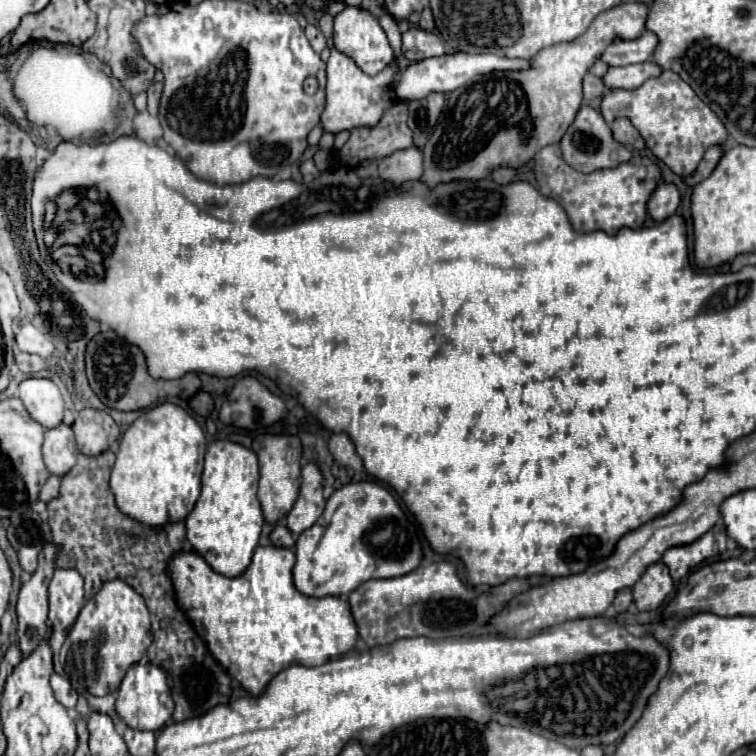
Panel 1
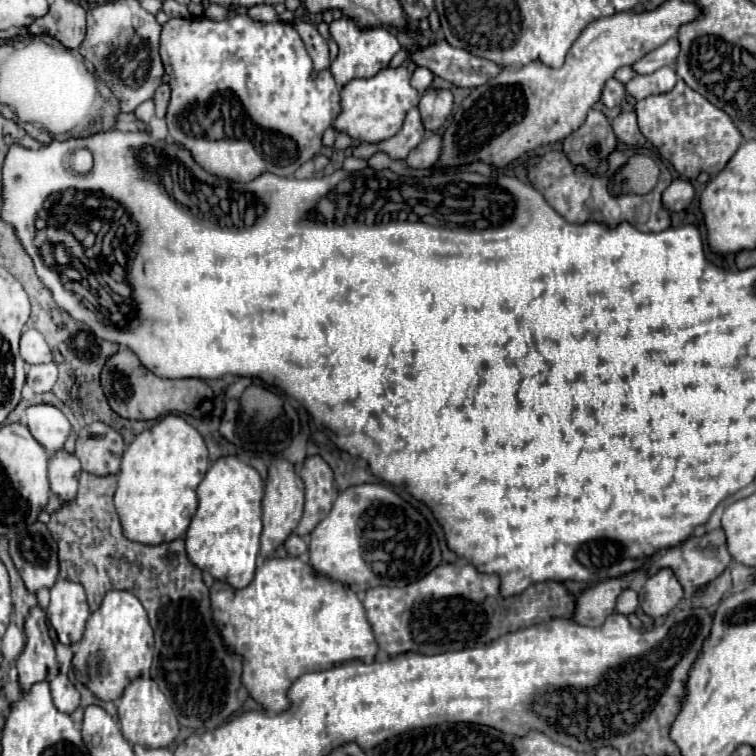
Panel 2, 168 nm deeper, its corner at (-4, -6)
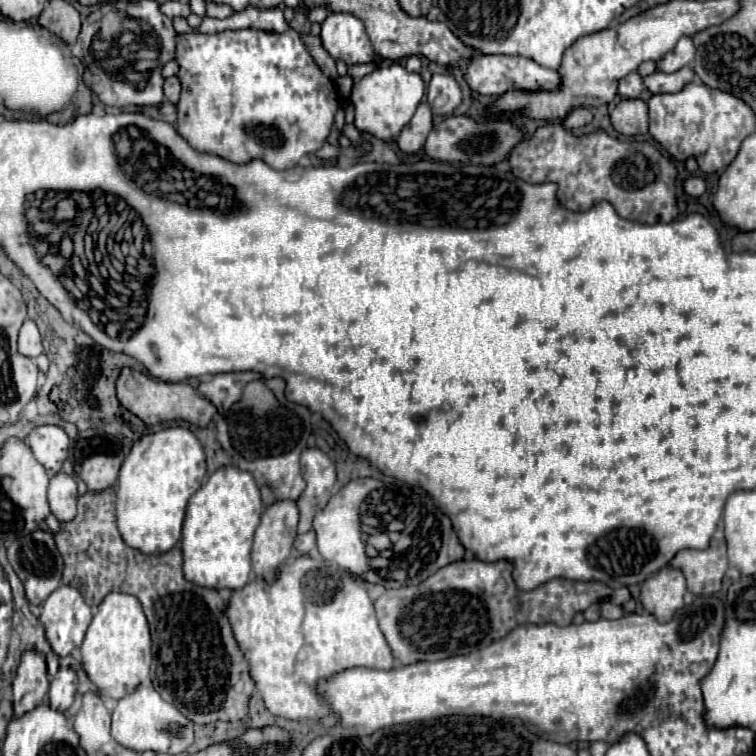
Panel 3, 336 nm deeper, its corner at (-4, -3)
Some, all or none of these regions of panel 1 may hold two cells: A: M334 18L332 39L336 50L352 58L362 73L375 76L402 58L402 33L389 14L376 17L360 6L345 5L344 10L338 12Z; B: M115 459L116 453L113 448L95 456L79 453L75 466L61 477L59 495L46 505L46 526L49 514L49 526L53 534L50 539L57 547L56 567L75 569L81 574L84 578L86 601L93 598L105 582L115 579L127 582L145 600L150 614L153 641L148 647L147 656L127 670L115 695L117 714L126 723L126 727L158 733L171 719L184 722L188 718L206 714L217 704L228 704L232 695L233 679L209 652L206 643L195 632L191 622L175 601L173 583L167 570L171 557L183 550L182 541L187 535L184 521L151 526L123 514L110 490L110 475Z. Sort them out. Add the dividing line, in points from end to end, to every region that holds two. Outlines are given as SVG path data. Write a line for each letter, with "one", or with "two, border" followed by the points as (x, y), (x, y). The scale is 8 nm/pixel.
A: two, border (378, 17), (378, 23), (393, 48), (397, 59)
B: two, border (146, 656), (166, 674), (173, 702), (172, 718)

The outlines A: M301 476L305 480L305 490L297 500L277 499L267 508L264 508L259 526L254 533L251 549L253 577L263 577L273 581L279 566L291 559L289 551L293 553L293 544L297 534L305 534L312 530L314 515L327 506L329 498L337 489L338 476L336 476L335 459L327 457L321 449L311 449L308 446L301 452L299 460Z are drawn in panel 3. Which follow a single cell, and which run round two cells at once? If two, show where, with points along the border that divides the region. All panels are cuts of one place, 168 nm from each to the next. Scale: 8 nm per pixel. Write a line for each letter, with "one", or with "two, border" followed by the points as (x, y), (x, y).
A: two, border (296, 500), (299, 512), (296, 528), (298, 533)

